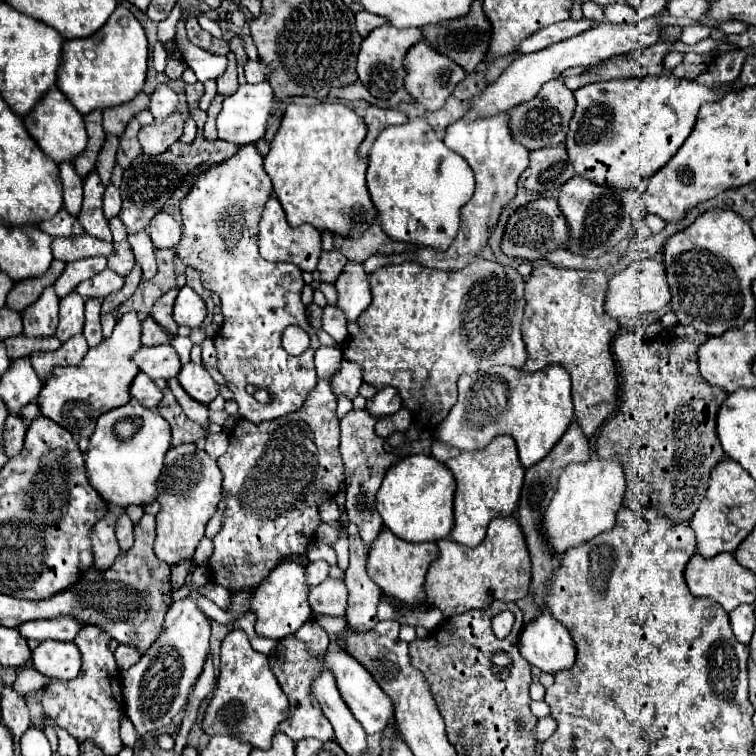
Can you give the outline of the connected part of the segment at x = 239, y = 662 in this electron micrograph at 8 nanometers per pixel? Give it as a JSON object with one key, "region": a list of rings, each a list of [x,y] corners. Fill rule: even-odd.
{"region":[[[232,630],[222,640],[220,674],[216,682],[214,698],[206,710],[202,728],[208,736],[214,734],[240,734],[254,748],[270,748],[278,724],[288,716],[288,698],[278,686],[276,676],[270,670],[268,656],[256,652],[248,636],[242,630]]]}

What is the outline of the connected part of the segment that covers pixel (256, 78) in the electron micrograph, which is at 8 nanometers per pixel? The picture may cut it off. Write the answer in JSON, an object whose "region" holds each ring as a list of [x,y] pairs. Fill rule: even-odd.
{"region":[[[248,60],[246,68],[244,68],[244,74],[246,74],[246,82],[248,84],[258,84],[258,82],[264,82],[268,80],[268,74],[272,72],[272,66],[268,64],[262,64],[262,60]]]}

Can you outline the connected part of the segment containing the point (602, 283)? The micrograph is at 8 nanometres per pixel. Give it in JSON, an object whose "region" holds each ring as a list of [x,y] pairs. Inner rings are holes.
{"region":[[[554,264],[534,268],[526,280],[524,310],[524,344],[528,360],[524,372],[536,372],[544,366],[558,364],[572,378],[572,400],[580,428],[590,438],[600,424],[616,410],[618,380],[612,358],[612,340],[620,328],[618,320],[604,310],[608,276],[604,272],[566,270]]]}

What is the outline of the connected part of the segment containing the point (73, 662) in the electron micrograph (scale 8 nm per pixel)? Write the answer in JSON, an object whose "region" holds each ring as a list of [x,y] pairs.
{"region":[[[40,642],[32,650],[34,668],[50,678],[72,680],[80,672],[80,652],[72,642]]]}

